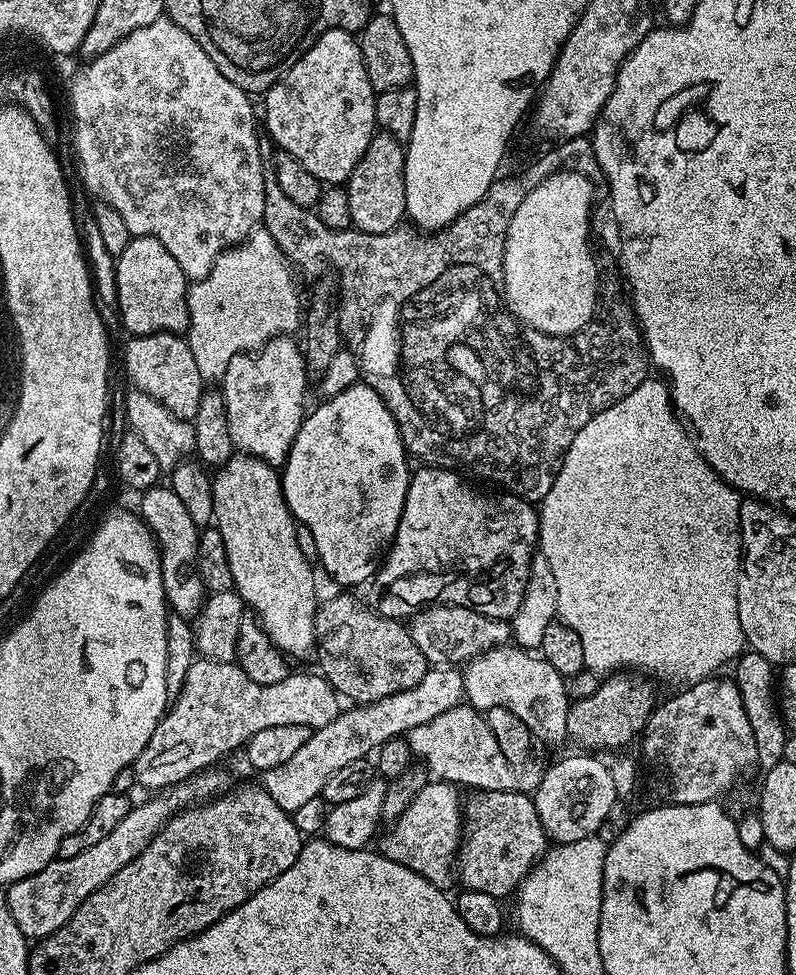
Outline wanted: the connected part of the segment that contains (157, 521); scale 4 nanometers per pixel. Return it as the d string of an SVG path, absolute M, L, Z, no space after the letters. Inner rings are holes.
M171 487L149 488L141 496L144 497L140 500L138 515L148 525L160 549L162 586L169 609L177 612L179 616L195 618L199 616L200 607L206 599L206 589L196 565L201 529L196 526L194 519L190 518L189 511L182 506L181 499Z

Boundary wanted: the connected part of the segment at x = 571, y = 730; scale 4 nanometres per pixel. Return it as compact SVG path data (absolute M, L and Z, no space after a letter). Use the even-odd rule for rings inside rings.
M612 674L601 679L598 690L590 698L572 700L568 706L566 730L571 743L581 744L581 749L592 754L604 754L607 748L624 750L632 739L641 735L648 716L654 709L651 679L640 674ZM644 679L644 680L643 680Z

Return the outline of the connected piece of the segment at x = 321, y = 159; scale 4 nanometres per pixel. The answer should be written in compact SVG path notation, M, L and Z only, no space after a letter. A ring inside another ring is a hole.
M341 28L326 30L326 34L322 34L318 42L314 42L314 46L310 46L310 50L306 50L298 62L294 62L292 69L263 93L262 124L268 127L273 142L277 144L275 147L302 162L302 166L306 166L306 170L310 170L310 174L314 174L321 185L340 186L347 181L354 166L358 166L362 154L366 154L366 146L370 146L372 137L378 131L377 95L368 81L359 39Z

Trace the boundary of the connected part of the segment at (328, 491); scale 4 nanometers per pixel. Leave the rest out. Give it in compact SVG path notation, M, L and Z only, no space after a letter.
M363 382L351 384L349 388L339 392L337 396L329 396L323 402L325 404L318 405L313 412L311 409L305 415L302 426L290 446L290 454L285 458L282 465L280 485L284 488L284 497L293 517L301 525L309 527L310 533L314 534L319 567L320 565L324 567L325 574L334 583L345 584L348 587L345 589L352 590L355 584L365 583L364 585L367 585L375 577L378 571L377 561L381 559L382 553L391 545L393 538L396 536L398 522L402 518L402 506L406 502L406 490L408 489L408 481L410 479L410 467L408 468L410 457L407 448L404 446L404 438L398 430L398 421L394 418L394 414L390 414L390 410L382 402L380 395L368 384Z

